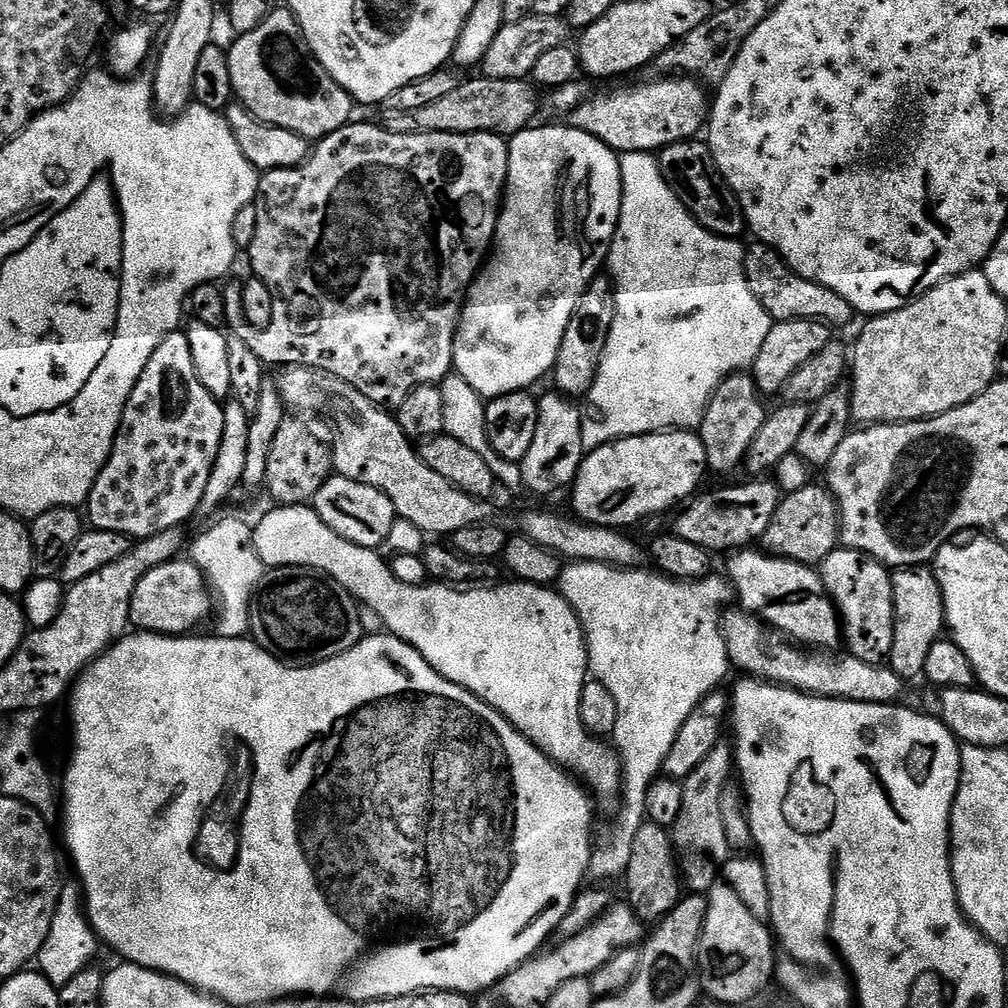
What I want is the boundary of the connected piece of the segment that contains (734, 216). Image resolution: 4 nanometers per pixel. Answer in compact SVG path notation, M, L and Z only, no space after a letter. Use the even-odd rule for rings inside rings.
M693 138L674 142L660 149L658 159L662 178L666 178L674 194L678 194L686 210L690 210L692 217L702 227L710 230L716 236L740 238L745 235L746 225L742 206L730 190L730 186L724 181L724 176L714 162L712 151L708 149L703 139Z

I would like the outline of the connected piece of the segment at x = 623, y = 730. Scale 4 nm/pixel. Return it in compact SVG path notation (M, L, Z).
M577 560L560 569L558 591L562 599L576 611L576 617L580 619L580 625L584 631L584 640L588 643L588 671L598 683L606 686L606 690L610 690L610 694L614 694L614 702L618 706L618 726L614 726L611 739L614 741L614 747L622 765L622 801L624 800L624 805L620 808L620 817L616 820L616 829L601 844L599 841L592 849L592 857L588 863L588 871L586 873L589 881L608 882L604 880L616 879L619 881L625 875L630 866L630 854L633 853L634 838L637 837L639 828L646 822L648 814L646 810L646 794L653 782L663 773L664 763L670 754L670 746L674 746L674 738L678 738L678 730L682 730L682 722L686 722L686 718L690 718L690 714L698 706L698 702L702 702L708 694L723 685L720 683L723 682L728 668L730 669L730 661L721 624L722 607L720 608L720 600L730 596L730 584L723 575L721 576L713 574L699 582L685 582L671 579L655 570L616 568L612 564L586 562L585 560Z

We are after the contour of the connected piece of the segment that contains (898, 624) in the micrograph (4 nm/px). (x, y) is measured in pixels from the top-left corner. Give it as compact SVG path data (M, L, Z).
M928 566L902 568L892 572L892 593L894 594L894 650L890 667L905 682L923 677L930 646L941 639L946 628L944 599L938 586L935 571Z

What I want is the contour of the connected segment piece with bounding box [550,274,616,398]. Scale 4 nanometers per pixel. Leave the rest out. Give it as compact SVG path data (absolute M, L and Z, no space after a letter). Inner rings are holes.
M596 275L586 286L582 298L578 298L578 306L574 306L574 314L570 314L570 326L566 326L566 334L562 334L562 346L558 346L558 358L552 367L550 380L556 383L553 385L560 395L587 397L602 362L602 350L606 350L606 338L610 338L614 326L615 309L616 285L607 275Z

